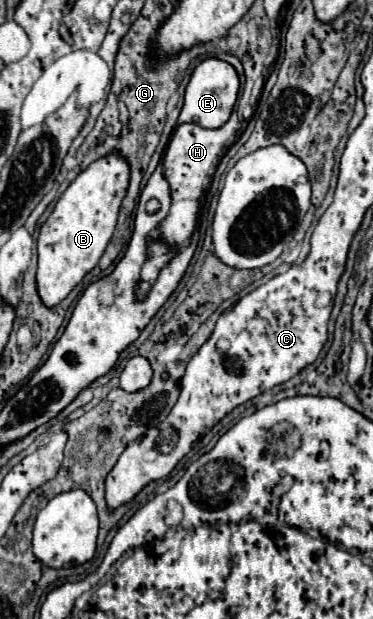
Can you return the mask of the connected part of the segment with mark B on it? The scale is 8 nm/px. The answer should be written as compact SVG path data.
M109 154L89 164L89 168L85 168L61 194L37 238L37 292L47 308L55 308L83 280L83 276L97 266L113 236L127 184L127 162L117 154Z

